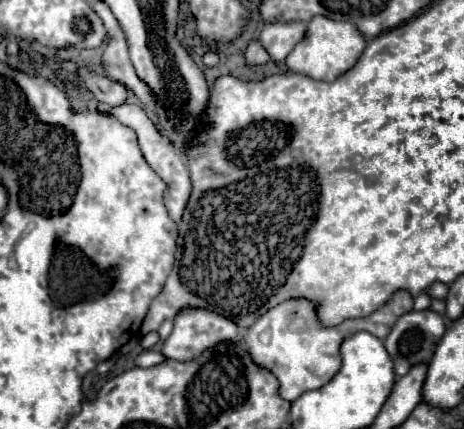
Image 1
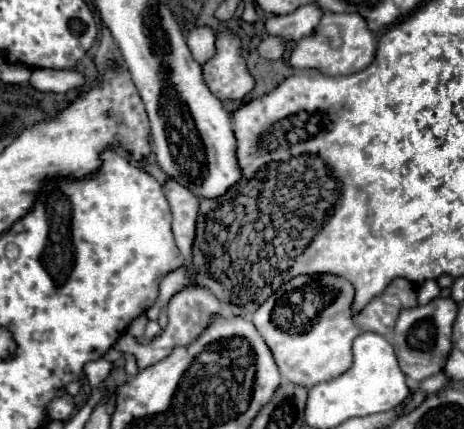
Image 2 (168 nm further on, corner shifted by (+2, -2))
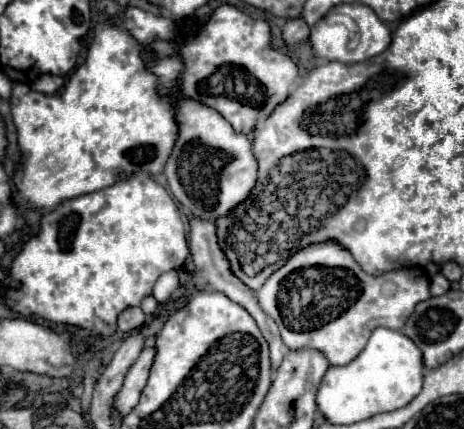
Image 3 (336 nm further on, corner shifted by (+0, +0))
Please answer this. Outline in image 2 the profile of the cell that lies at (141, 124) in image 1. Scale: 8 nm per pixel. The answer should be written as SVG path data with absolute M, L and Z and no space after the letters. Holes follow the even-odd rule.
M168 177L164 183L164 195L172 211L172 233L176 237L176 245L182 251L184 259L190 261L190 247L194 241L196 229L196 213L198 213L198 199L184 187L180 181Z

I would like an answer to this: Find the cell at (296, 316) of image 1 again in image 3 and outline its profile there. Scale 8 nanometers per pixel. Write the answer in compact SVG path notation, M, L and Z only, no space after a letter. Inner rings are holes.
M322 241L290 255L286 265L276 269L266 279L258 291L258 301L262 309L278 323L282 341L290 349L314 347L328 357L330 365L346 365L364 349L366 339L376 327L384 325L388 329L402 329L418 301L430 299L430 279L424 273L426 271L422 267L402 267L390 273L370 275L360 269L350 251L338 245L338 241Z

